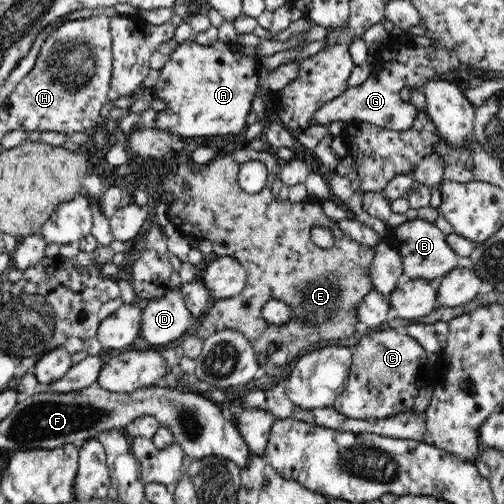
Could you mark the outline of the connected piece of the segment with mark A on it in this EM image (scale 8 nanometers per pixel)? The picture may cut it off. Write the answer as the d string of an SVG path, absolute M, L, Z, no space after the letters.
M191 38L182 41L160 69L158 83L152 89L158 99L168 104L166 110L159 112L155 126L173 132L182 139L244 132L249 125L246 118L253 110L252 102L258 88L259 69L260 64L257 58L246 56L236 45L218 41L213 46L202 46Z

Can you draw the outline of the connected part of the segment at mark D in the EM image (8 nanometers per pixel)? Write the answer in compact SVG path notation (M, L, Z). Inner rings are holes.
M174 288L174 292L162 298L149 299L140 322L140 335L145 342L154 346L164 346L168 342L176 344L195 329L200 318L192 315L182 296L180 288Z

